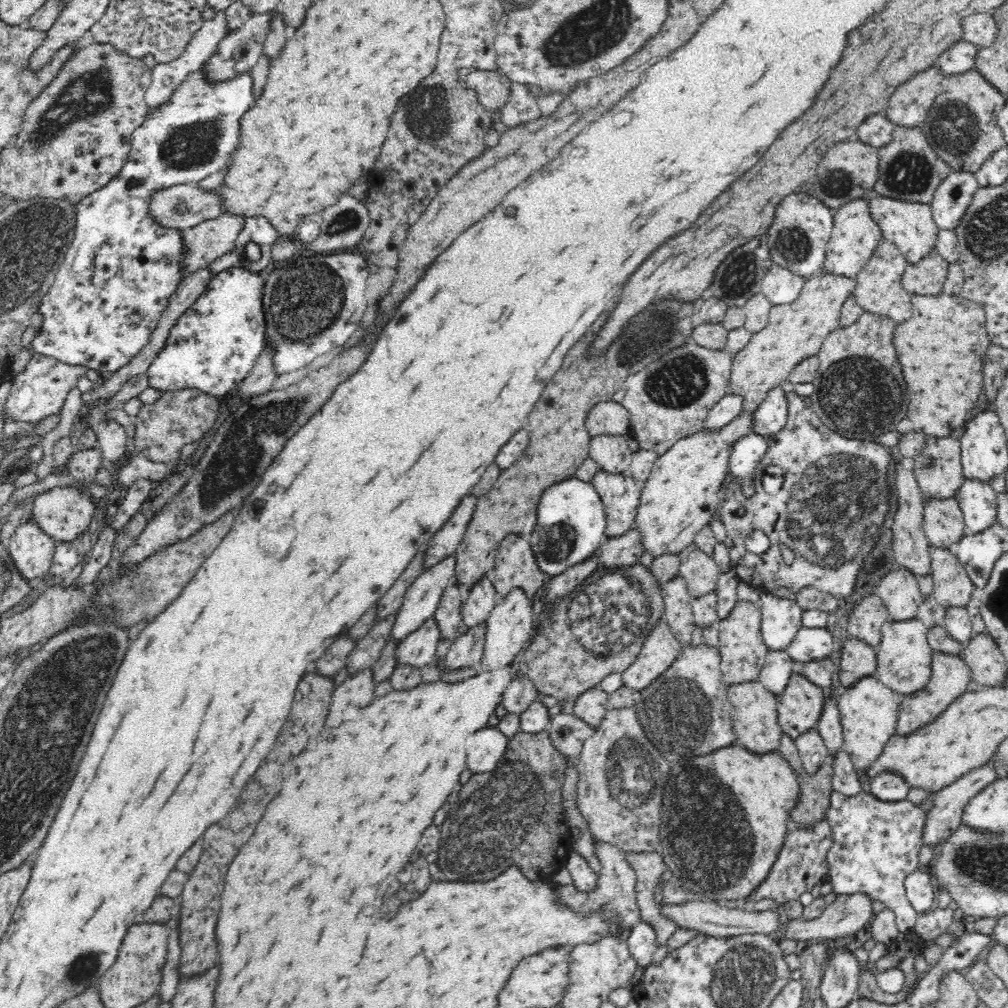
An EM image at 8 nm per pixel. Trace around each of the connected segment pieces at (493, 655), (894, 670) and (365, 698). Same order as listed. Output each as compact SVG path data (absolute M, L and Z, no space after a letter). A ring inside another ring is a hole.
M514 588L504 597L502 604L494 605L487 622L484 650L479 666L482 669L499 669L512 663L531 640L536 629L534 628L533 598L526 595L522 588Z
M920 620L886 622L881 629L882 641L876 654L877 667L873 676L893 692L904 695L916 695L924 691L932 676L933 650L927 637L929 630Z
M372 668L348 676L334 690L326 726L338 726L341 722L360 718L362 708L374 700L374 691Z

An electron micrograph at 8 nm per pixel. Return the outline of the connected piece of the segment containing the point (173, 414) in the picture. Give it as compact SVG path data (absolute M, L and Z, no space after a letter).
M198 389L163 392L152 404L142 405L136 416L134 444L136 454L151 461L167 463L178 461L179 450L206 434L218 416L218 398Z

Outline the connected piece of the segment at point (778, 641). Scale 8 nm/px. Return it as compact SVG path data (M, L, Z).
M762 592L758 602L761 610L761 635L770 651L784 651L803 628L803 608L795 598L778 598Z

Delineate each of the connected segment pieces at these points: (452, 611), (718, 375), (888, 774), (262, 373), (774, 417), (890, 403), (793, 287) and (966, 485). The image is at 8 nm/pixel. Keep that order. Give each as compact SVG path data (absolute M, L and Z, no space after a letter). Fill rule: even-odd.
M451 583L444 592L440 604L435 612L435 620L440 628L440 639L447 638L448 640L457 639L461 634L458 632L463 617L460 611L462 606L462 596L460 596L460 586L456 583Z
M686 344L662 356L650 368L626 380L626 394L621 403L630 411L630 431L632 438L638 440L640 449L652 450L659 455L665 453L675 442L685 436L701 431L710 409L722 400L727 393L732 370L732 353L725 350L709 350L697 344Z
M882 771L866 782L869 792L884 802L904 800L910 787L902 775L892 771Z
M272 345L266 346L253 369L244 380L241 380L237 390L234 390L238 396L242 399L252 398L270 391L277 377L272 361L274 354L276 354L275 348Z
M781 387L769 390L766 398L754 411L752 432L759 435L772 435L780 432L788 422L788 401Z
M864 311L854 324L840 326L824 339L810 397L815 413L831 431L852 440L875 441L906 418L910 394L892 342L894 328L894 320Z
M773 263L764 275L761 292L773 305L790 305L798 298L806 279Z
M965 479L954 494L964 515L965 534L978 534L997 522L996 492L988 481Z

